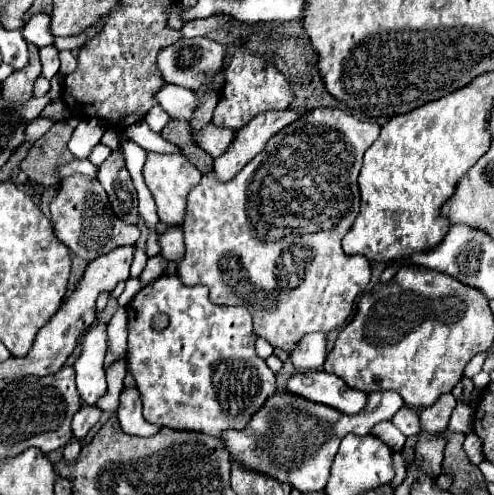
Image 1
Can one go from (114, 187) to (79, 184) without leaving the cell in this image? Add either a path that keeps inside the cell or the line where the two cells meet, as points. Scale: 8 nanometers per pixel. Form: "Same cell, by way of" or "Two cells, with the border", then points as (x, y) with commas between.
Two cells, with the border (97, 178), (97, 181), (103, 186), (105, 193), (107, 193), (111, 211), (121, 221), (139, 228)

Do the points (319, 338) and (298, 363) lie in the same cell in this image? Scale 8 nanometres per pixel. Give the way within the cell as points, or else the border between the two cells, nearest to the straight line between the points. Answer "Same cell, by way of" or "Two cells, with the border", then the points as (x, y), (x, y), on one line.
Same cell, by way of (301, 363)

